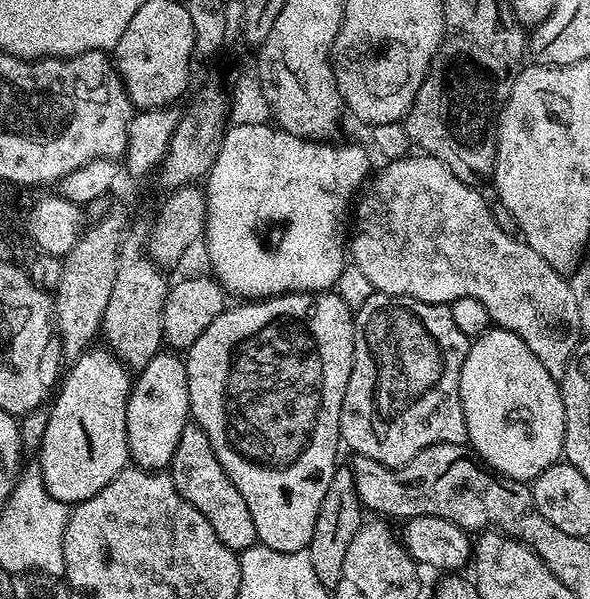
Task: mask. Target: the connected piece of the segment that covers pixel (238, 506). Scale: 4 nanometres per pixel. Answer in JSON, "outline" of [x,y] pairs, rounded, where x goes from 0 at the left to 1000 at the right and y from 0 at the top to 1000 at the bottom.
{"outline":[[[322,710],[310,716],[310,730],[303,730],[303,743],[293,758],[290,791],[297,816],[303,816],[307,828],[324,836],[344,863],[351,863],[358,883],[364,883],[364,896],[371,896],[385,917],[407,923],[437,905],[432,870],[425,870],[425,850],[419,850],[412,823],[398,816],[378,776],[371,776],[371,763],[364,763],[364,750],[358,750],[358,736],[341,713]]]}

